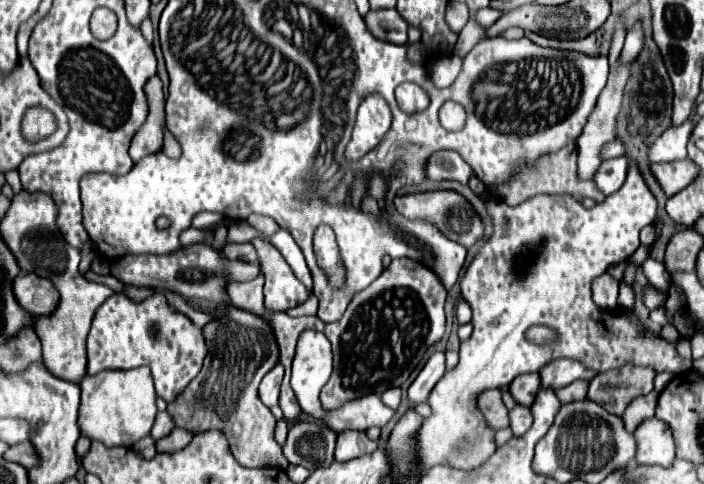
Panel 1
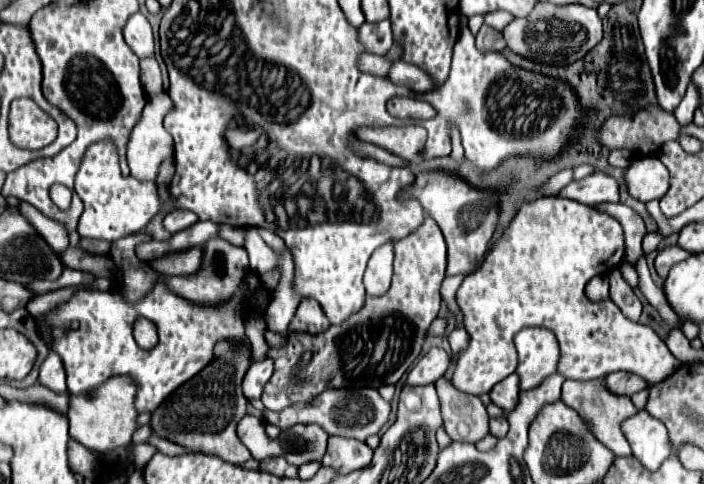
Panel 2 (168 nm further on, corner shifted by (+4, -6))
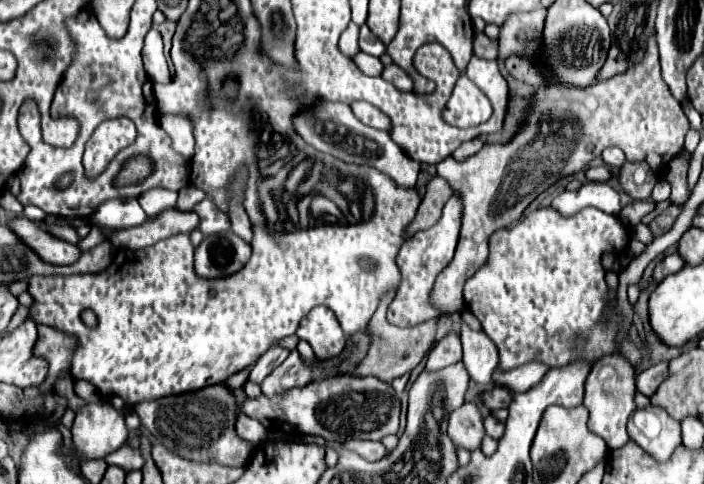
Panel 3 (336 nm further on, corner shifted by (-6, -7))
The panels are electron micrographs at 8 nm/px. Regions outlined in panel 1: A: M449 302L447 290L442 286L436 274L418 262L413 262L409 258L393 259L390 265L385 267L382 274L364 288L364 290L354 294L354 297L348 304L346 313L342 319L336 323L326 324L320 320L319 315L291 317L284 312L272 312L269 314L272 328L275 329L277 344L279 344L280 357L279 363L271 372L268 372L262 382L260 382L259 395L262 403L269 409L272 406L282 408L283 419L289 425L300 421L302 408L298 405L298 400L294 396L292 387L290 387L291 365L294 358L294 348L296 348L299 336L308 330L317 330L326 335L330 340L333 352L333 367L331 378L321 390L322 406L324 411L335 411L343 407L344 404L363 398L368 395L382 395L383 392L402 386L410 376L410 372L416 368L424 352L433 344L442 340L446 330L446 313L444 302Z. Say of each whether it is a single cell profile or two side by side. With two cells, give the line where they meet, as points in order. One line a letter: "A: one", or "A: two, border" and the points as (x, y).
A: two, border (278, 363), (284, 369), (278, 398), (279, 405)

